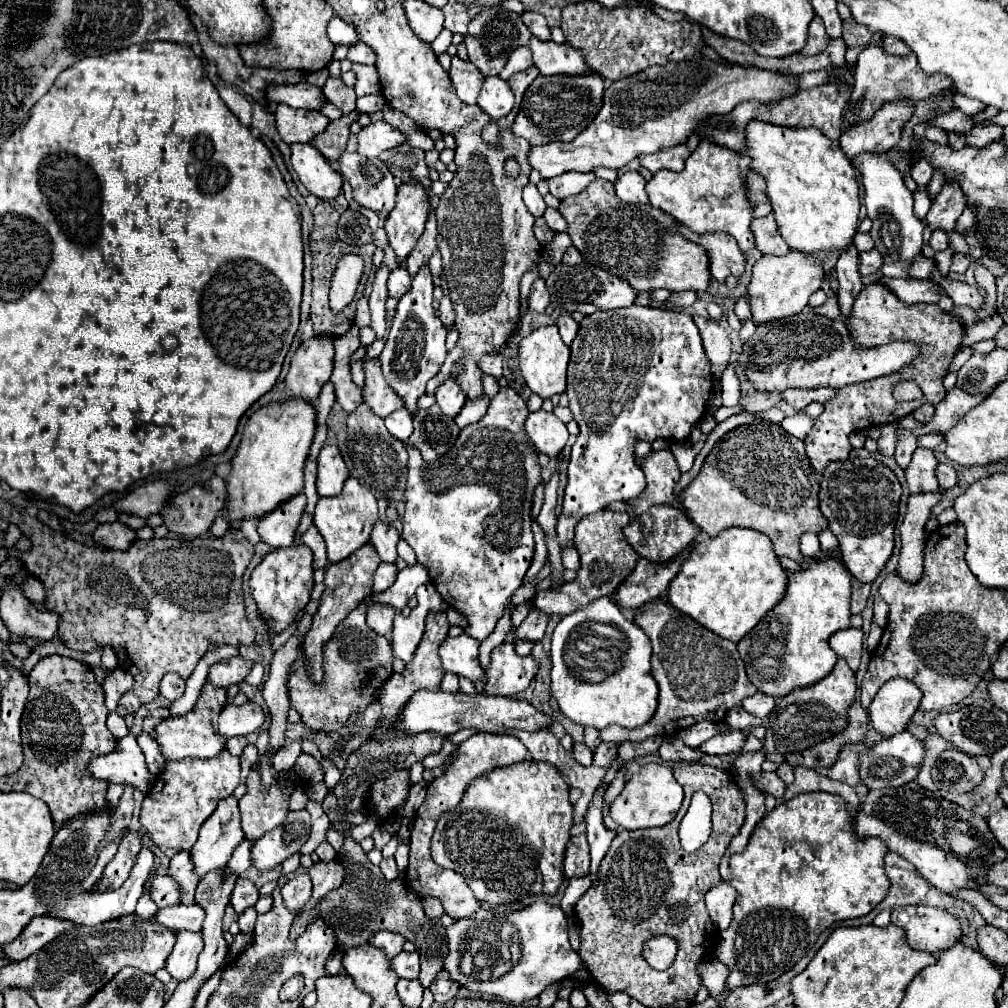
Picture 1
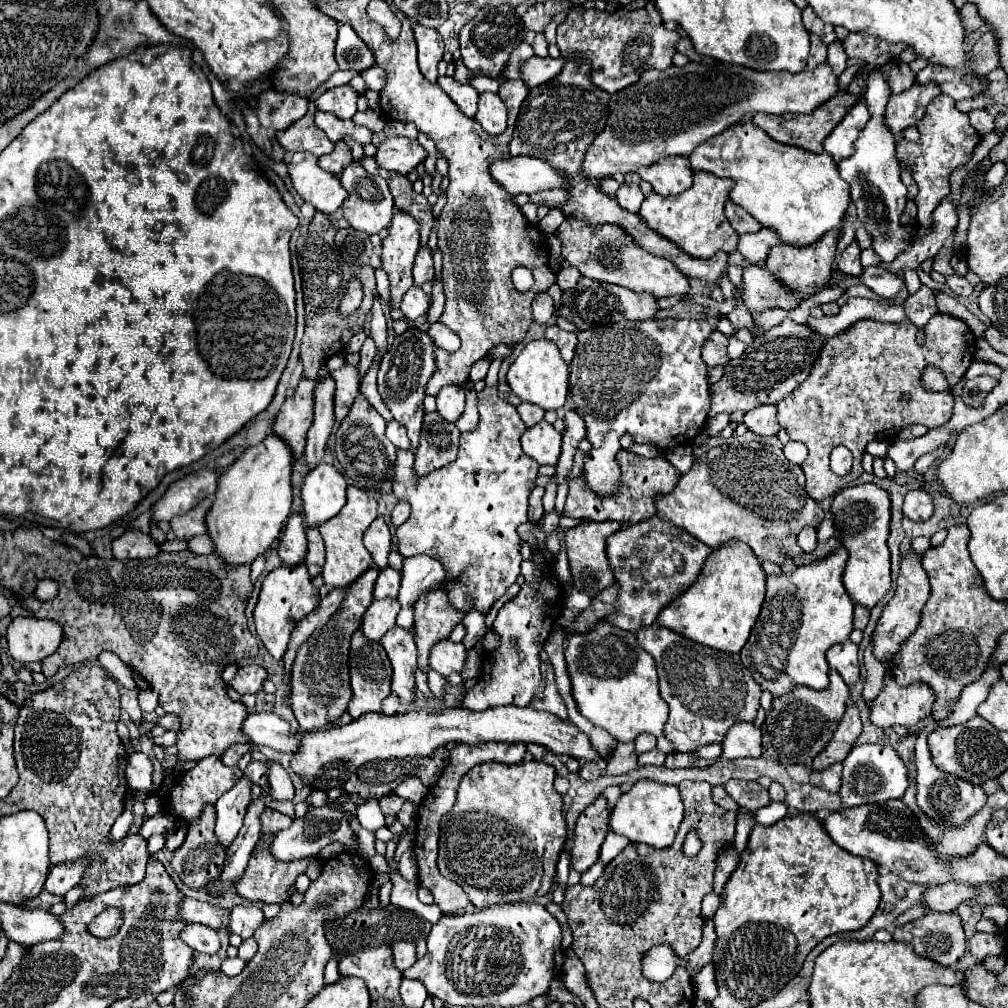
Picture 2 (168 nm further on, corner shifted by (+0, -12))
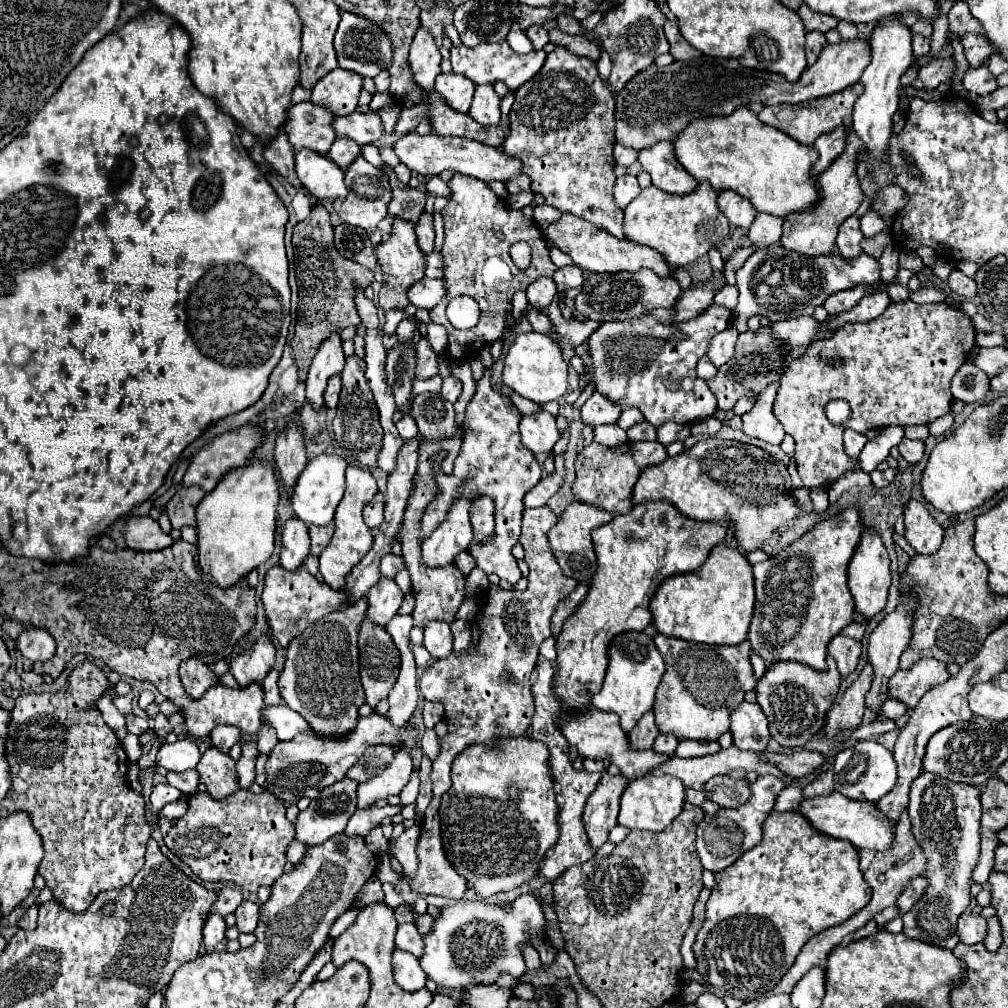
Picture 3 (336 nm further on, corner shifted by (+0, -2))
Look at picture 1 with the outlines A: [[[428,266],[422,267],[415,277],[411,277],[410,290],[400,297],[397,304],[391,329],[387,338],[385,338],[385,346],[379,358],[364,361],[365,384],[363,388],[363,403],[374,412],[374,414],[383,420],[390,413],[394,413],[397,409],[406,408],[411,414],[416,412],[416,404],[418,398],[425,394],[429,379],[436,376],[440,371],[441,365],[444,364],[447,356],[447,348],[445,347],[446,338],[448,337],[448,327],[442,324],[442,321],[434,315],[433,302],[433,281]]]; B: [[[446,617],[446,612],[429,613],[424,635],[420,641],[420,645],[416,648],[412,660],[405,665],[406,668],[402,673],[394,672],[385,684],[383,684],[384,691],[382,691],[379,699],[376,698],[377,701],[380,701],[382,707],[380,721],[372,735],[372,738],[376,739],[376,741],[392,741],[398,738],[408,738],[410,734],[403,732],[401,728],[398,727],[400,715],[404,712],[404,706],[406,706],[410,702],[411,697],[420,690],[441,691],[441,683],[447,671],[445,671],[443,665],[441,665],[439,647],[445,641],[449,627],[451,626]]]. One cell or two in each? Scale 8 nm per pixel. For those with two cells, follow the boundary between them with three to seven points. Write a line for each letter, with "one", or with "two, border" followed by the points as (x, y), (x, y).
A: two, border (379, 358), (383, 378), (402, 399), (405, 407)
B: one

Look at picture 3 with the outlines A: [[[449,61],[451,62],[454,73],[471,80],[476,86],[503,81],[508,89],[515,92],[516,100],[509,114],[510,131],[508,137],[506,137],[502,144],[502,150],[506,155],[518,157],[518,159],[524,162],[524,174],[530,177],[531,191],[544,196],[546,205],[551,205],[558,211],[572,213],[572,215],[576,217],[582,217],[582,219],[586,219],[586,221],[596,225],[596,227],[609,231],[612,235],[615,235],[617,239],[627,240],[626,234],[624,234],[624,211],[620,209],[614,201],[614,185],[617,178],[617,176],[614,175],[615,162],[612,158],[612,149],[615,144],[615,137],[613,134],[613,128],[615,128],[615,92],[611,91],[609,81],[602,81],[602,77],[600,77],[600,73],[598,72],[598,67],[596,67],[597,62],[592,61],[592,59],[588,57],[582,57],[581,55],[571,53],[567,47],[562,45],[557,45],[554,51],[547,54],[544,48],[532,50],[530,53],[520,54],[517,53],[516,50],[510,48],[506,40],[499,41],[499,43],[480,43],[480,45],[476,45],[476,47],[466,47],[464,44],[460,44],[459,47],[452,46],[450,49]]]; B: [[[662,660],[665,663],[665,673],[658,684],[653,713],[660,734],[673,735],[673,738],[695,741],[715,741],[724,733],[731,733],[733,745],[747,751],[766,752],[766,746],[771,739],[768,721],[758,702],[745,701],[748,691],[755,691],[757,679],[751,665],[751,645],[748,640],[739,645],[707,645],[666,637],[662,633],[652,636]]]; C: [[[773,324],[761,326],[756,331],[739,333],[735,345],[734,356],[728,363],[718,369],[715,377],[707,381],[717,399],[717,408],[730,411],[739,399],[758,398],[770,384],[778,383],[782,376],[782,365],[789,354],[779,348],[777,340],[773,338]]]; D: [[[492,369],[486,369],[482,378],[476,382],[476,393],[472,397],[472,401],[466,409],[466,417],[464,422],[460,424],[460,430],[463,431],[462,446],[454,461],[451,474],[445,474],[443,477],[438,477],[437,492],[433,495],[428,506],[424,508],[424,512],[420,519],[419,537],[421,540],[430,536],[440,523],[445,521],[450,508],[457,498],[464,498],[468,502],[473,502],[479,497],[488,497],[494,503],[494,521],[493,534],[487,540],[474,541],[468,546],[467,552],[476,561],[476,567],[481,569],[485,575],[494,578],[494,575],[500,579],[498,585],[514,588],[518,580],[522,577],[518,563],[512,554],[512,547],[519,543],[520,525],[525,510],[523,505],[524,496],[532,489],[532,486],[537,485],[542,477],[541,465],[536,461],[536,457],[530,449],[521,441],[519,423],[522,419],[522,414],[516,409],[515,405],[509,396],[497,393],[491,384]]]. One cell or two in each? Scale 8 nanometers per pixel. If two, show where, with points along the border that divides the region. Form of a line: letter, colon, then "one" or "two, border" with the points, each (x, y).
A: two, border (547, 54), (539, 70), (514, 91)
B: two, border (744, 701), (729, 715), (729, 731)
C: one
D: one

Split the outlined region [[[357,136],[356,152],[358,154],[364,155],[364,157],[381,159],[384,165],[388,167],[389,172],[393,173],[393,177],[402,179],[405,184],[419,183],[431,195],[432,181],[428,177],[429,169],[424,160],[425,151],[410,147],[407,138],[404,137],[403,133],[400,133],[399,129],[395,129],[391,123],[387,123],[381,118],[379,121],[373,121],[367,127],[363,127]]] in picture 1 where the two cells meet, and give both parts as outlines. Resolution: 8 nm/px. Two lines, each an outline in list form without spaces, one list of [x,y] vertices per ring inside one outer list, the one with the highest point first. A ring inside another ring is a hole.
[[[383,118],[373,121],[367,127],[363,127],[357,134],[358,144],[356,152],[364,157],[379,158],[379,155],[387,149],[396,148],[407,142],[407,138],[399,129],[395,129],[391,123]]]
[[[407,142],[396,148],[387,149],[379,155],[379,159],[388,167],[393,177],[402,179],[405,184],[419,183],[431,195],[432,181],[428,177],[429,169],[426,165],[425,151],[410,147]]]

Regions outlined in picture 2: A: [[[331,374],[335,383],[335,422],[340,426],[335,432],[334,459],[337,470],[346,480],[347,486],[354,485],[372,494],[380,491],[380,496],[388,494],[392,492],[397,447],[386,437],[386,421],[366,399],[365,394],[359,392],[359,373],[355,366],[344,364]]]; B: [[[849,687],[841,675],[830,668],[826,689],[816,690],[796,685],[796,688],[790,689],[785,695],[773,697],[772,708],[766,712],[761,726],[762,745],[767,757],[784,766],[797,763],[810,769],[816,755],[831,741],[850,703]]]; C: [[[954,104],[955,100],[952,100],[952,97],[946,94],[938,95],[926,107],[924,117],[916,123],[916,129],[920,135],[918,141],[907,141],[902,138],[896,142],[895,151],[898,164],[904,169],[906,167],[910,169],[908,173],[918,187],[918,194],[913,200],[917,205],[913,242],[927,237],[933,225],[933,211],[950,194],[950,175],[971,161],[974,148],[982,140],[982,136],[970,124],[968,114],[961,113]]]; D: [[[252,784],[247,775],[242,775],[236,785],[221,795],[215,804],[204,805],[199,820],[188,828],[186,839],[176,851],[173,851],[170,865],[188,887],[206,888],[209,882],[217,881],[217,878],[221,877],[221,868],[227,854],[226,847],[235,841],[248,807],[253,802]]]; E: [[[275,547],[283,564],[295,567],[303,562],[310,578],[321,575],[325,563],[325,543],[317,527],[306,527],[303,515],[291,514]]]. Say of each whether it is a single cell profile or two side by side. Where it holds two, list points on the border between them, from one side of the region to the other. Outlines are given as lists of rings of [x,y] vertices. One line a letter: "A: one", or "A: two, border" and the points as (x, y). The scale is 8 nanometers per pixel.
A: two, border (359, 392), (351, 402), (349, 410), (338, 424)
B: one
C: one
D: two, border (215, 804), (216, 820), (214, 823), (214, 834), (225, 847)
E: two, border (306, 527), (304, 529), (306, 552), (303, 561)

